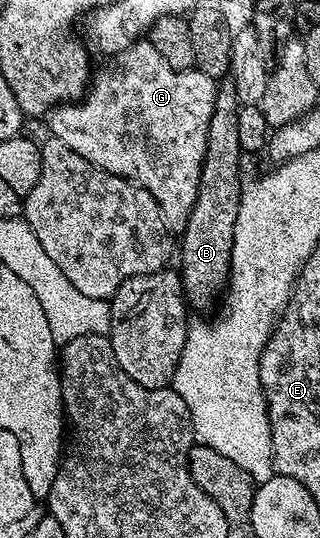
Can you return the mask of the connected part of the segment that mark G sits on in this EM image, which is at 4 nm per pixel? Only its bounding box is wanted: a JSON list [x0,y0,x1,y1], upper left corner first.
[48,40,215,232]

